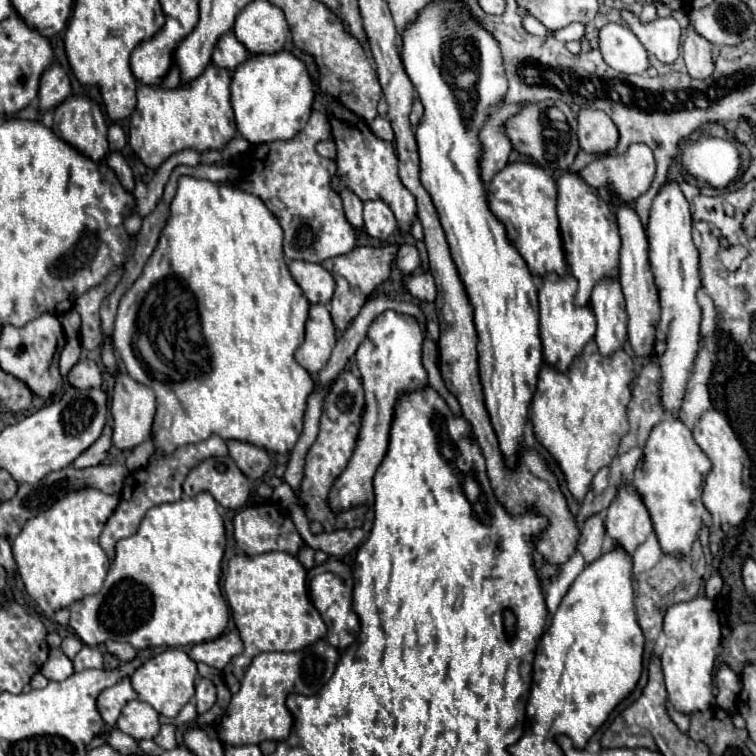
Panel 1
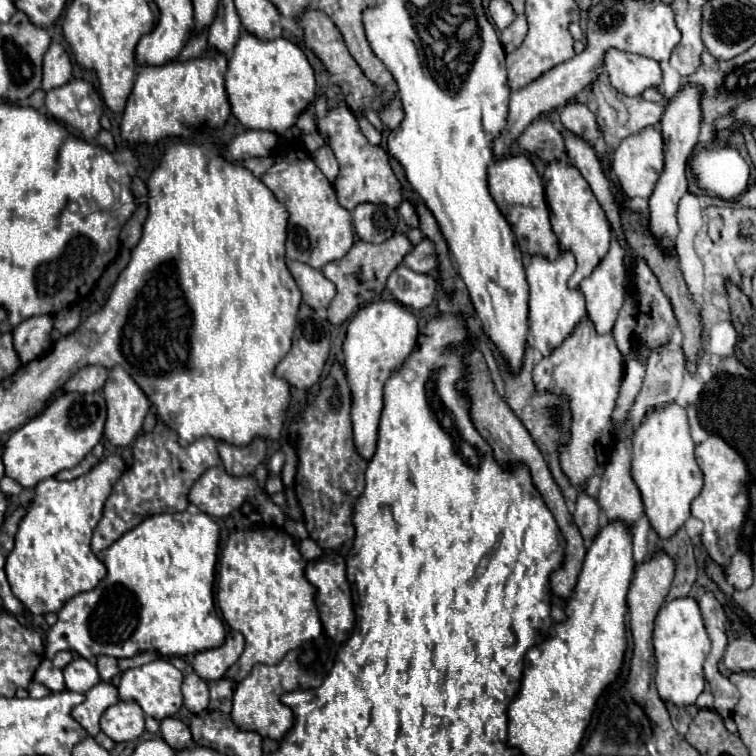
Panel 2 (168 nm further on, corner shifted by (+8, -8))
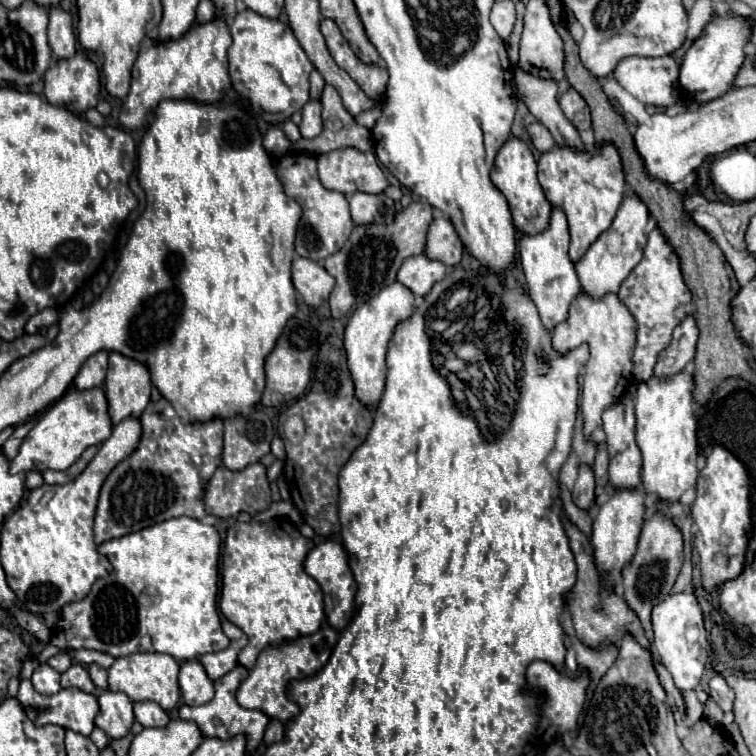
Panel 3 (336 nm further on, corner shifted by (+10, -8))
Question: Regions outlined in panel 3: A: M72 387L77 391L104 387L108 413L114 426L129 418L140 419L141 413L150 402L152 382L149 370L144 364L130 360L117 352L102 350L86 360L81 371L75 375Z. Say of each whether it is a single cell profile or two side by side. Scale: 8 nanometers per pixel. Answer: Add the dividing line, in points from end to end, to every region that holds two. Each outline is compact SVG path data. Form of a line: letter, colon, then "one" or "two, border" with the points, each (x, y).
A: two, border (110, 352), (107, 358), (104, 386)

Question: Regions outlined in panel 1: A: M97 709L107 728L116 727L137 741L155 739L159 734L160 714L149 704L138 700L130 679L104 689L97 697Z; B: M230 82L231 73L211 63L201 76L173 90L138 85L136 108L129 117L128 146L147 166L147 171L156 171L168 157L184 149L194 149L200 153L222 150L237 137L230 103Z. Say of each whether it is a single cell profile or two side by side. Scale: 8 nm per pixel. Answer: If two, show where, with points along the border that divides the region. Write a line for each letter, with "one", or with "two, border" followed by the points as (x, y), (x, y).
A: two, border (137, 699), (131, 699), (120, 710), (116, 719), (116, 726)
B: one

